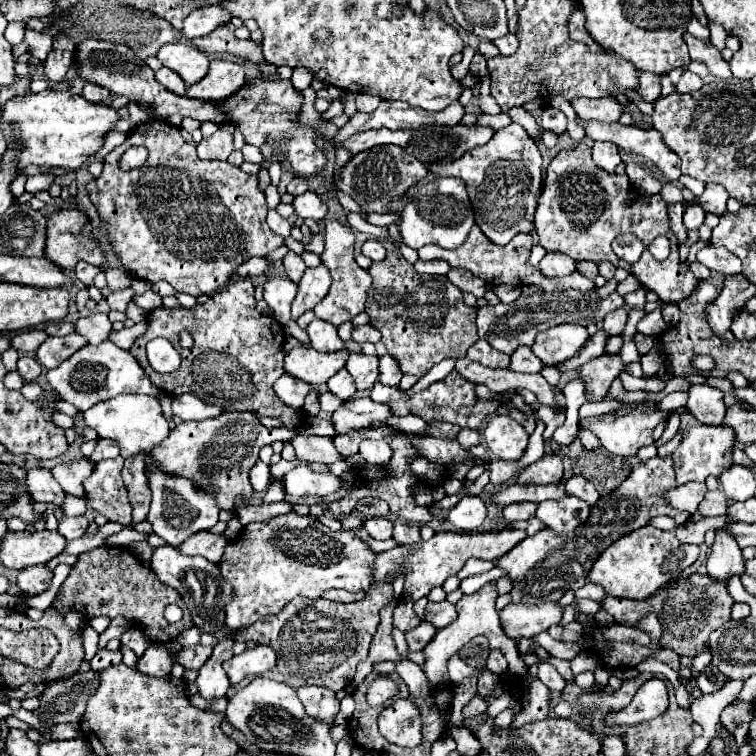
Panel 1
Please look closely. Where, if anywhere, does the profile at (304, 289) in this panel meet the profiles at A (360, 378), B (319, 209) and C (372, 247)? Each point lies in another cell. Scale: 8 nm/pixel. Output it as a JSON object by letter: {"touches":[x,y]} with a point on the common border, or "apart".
{"A":"apart","B":"apart","C":"apart"}

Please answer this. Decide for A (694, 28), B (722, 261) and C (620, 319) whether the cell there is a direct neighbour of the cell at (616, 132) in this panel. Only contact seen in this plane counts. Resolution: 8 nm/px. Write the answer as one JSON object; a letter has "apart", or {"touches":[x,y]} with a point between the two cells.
{"A":"apart","B":"apart","C":"apart"}

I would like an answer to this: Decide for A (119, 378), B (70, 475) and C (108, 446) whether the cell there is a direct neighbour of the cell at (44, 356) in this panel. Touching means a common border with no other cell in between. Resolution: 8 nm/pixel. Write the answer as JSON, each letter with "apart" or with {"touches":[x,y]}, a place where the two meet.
{"A":{"touches":[68,357]},"B":"apart","C":"apart"}

